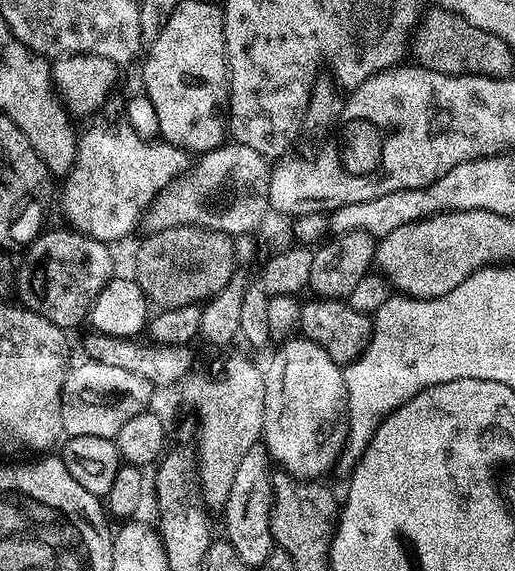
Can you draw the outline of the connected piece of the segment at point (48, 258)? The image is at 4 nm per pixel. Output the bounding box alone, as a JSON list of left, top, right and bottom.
[17,229,115,328]

